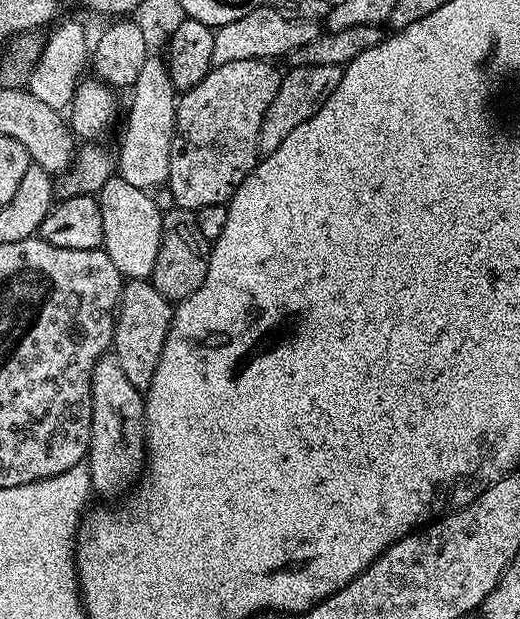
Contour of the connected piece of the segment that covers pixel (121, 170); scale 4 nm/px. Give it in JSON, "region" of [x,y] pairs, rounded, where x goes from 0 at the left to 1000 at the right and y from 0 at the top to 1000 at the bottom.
{"region":[[[287,90],[281,103],[273,103],[273,116],[265,116],[265,129],[250,142],[254,173],[246,178],[246,199],[238,204],[238,218],[231,223],[231,249],[227,242],[227,281],[242,291],[242,297],[258,297],[258,304],[273,304],[287,310],[298,300],[313,302],[327,278],[327,239],[331,215],[338,205],[338,166],[342,147],[331,141],[323,121],[323,103],[313,92]]]}

